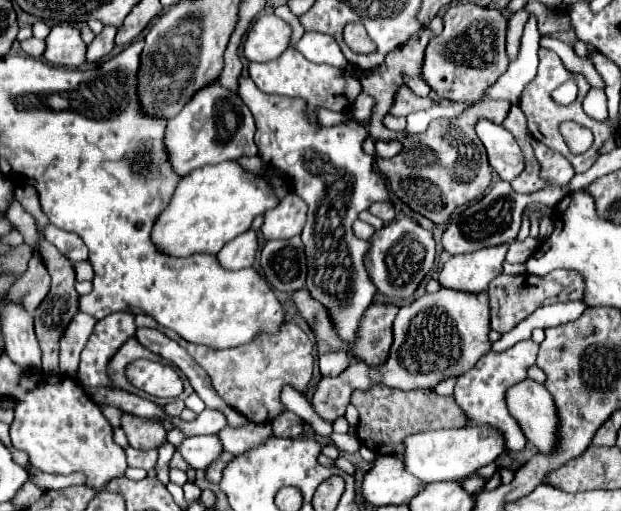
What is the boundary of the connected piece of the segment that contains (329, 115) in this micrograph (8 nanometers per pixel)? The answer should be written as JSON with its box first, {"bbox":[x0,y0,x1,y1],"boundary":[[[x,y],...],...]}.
{"bbox":[315,108,345,126],"boundary":[[[317,108],[317,110],[315,110],[315,116],[317,116],[317,120],[319,120],[321,124],[325,124],[325,126],[333,126],[333,124],[339,124],[339,122],[345,120],[343,114],[335,114],[335,112],[327,110],[327,108]]]}

